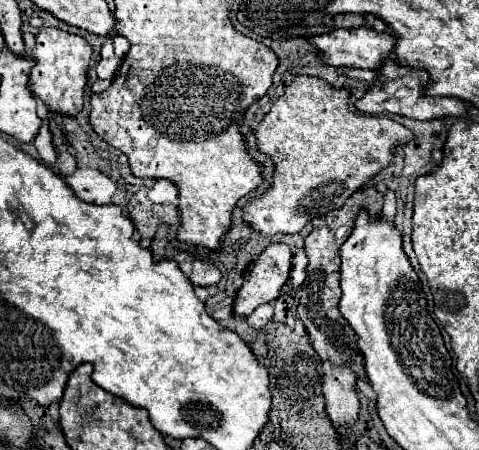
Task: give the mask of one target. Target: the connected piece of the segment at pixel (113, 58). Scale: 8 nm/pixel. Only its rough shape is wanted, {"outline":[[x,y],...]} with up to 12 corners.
{"outline":[[107,39],[97,63],[99,79],[111,79],[121,65]]}

